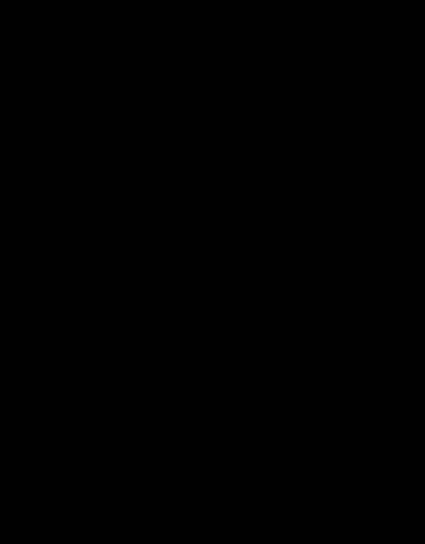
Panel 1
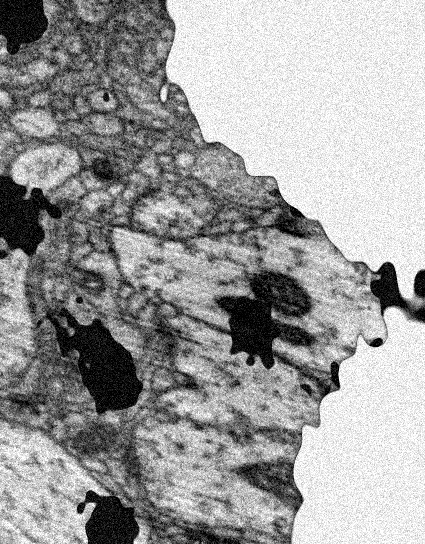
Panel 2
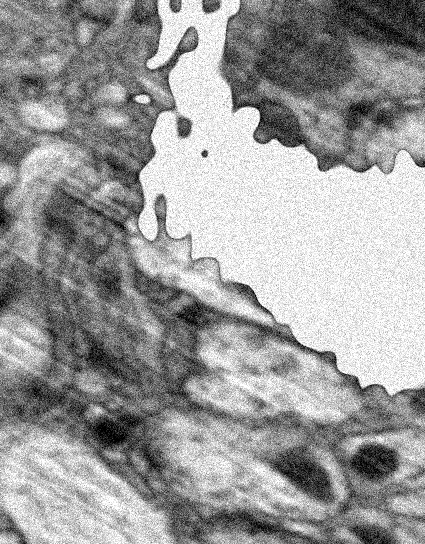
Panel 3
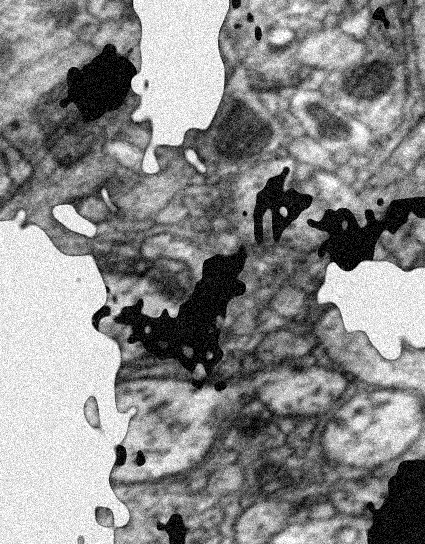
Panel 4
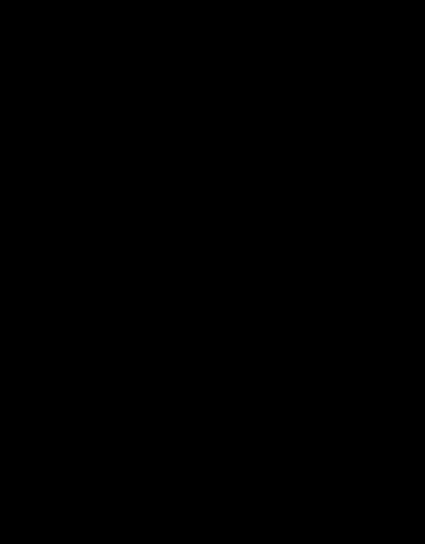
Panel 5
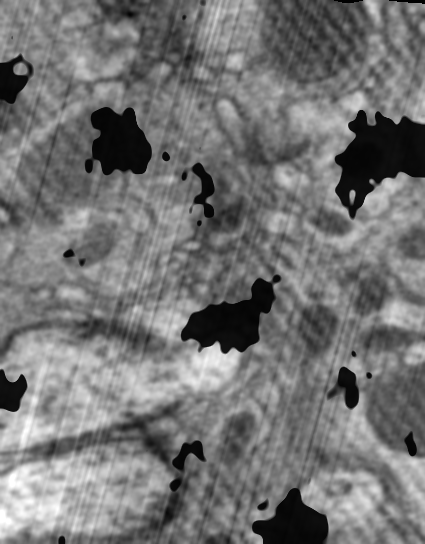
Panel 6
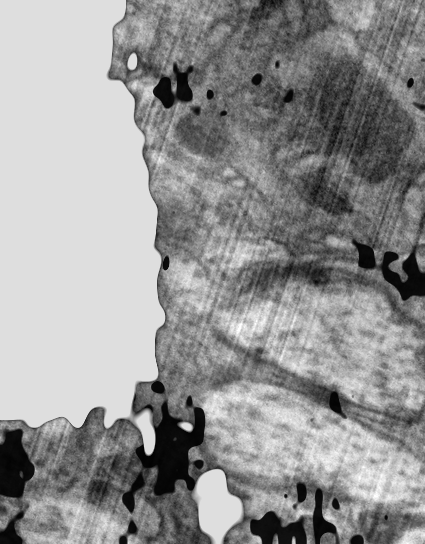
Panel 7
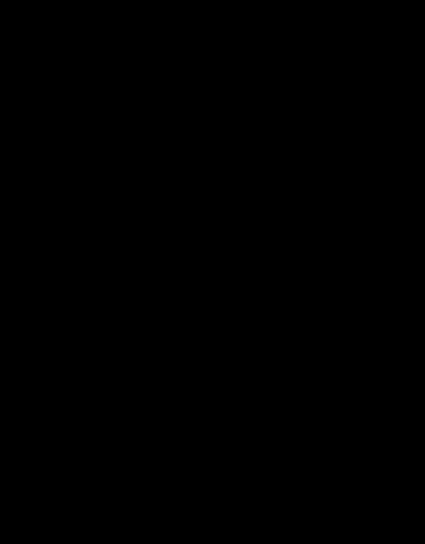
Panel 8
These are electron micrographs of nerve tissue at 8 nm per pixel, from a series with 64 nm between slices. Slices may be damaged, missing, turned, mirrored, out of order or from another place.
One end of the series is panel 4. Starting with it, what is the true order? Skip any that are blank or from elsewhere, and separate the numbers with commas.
4, 7, 6, 3, 2

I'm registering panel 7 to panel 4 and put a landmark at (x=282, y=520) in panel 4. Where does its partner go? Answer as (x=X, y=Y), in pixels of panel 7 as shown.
(x=116, y=508)

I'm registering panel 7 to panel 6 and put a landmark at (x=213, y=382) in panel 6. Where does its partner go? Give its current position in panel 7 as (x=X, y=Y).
(x=182, y=303)

